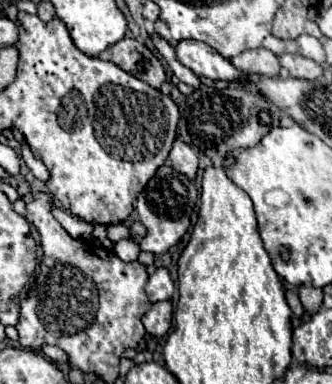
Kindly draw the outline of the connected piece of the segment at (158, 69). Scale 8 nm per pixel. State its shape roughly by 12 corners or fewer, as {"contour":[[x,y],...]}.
{"contour":[[120,39],[98,57],[160,89],[162,61],[142,39]]}

